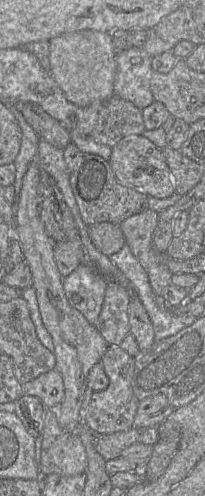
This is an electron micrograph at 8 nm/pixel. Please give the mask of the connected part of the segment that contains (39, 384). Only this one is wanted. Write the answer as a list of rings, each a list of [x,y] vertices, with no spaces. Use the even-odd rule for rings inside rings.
[[[54,368],[22,385],[23,394],[39,398],[46,409],[57,409],[64,398],[63,379]]]

